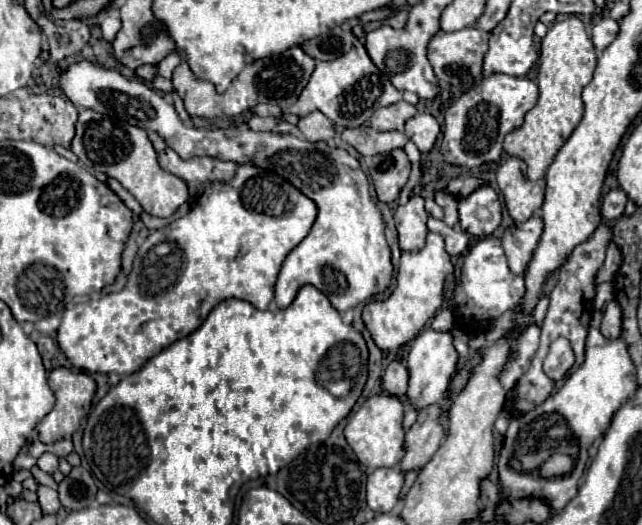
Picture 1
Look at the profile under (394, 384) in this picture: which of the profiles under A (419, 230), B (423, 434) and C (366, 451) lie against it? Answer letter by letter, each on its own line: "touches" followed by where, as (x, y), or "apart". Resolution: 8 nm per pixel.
A: apart
B: apart
C: touches (394, 396)

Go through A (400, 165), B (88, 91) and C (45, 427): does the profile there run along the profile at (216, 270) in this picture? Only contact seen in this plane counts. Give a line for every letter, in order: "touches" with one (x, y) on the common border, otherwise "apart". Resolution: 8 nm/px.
A: apart
B: touches (302, 194)
C: touches (80, 371)

